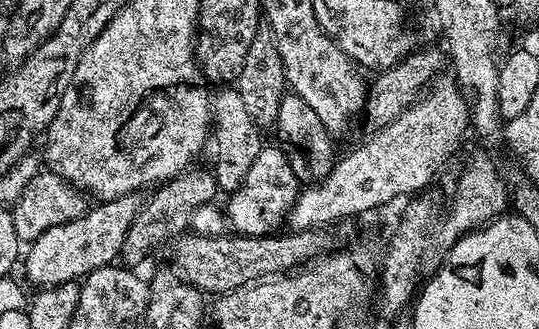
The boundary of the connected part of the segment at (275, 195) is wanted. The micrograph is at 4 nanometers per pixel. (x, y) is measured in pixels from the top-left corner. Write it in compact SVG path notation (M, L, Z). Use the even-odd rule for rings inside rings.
M263 145L260 156L252 160L252 168L248 168L248 176L238 185L237 190L229 195L230 198L224 205L225 220L231 231L237 232L242 236L270 236L279 229L278 225L283 224L284 219L289 215L294 206L300 191L300 179L296 172L292 172L292 164L286 158L285 149L281 145Z

